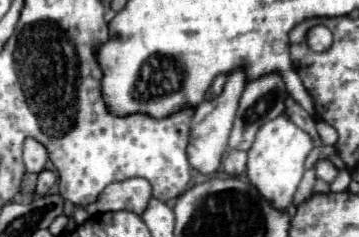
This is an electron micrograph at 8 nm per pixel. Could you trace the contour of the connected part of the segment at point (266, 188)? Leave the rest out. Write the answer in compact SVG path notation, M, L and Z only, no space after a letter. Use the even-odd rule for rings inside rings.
M279 115L273 121L267 121L257 137L253 147L249 149L249 161L247 161L247 177L251 185L275 207L275 209L287 209L293 201L295 189L303 177L305 171L305 157L313 149L313 137L299 129L289 117Z

